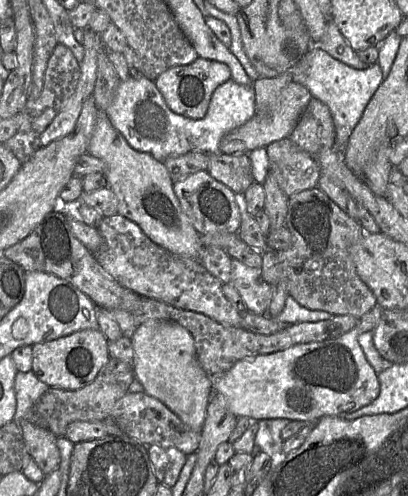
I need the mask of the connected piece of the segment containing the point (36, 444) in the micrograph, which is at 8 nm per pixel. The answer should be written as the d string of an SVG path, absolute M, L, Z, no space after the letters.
M28 421L20 422L19 428L29 456L42 472L47 475L60 464L60 453L56 436L49 430L40 428Z

